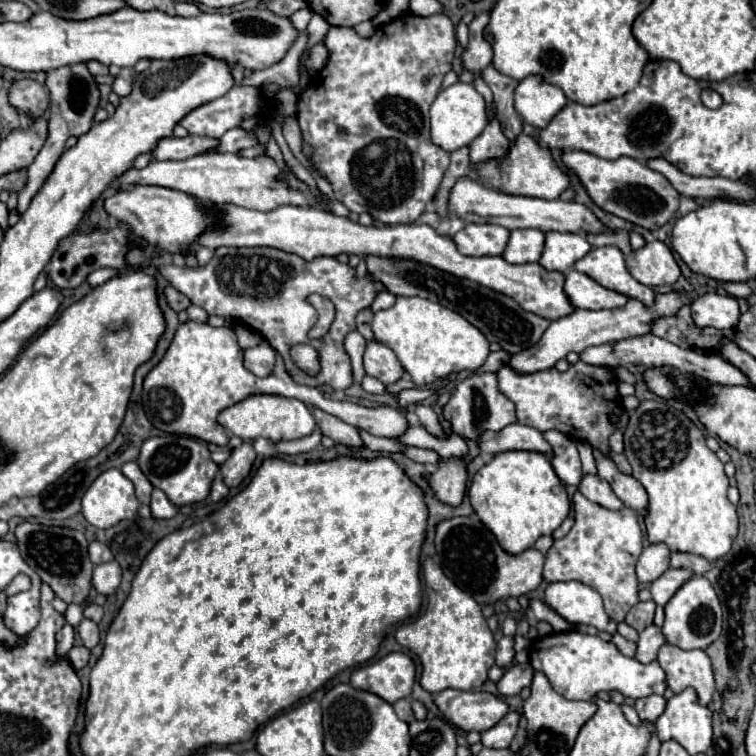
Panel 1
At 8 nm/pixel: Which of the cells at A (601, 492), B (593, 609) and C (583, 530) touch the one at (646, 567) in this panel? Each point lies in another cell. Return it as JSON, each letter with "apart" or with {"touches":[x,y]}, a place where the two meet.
{"A":"apart","B":"apart","C":{"touches":[636,563]}}

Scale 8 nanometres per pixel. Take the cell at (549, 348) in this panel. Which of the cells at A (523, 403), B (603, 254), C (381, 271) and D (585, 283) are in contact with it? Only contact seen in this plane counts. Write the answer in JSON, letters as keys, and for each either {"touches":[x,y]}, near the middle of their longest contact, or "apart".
{"A":{"touches":[528,372]},"B":{"touches":[642,302]},"C":{"touches":[533,344]},"D":{"touches":[602,308]}}

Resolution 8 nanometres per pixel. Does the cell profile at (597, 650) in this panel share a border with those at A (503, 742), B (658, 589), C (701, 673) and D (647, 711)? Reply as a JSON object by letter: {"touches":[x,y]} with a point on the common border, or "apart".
{"A":"apart","B":"apart","C":{"touches":[664,674]},"D":{"touches":[651,694]}}

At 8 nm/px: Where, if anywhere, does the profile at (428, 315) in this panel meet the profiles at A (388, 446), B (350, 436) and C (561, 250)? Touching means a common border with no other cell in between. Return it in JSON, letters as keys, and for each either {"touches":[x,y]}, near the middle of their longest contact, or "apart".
{"A":"apart","B":"apart","C":"apart"}

